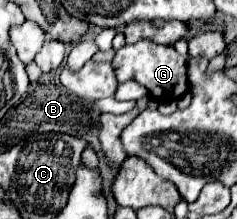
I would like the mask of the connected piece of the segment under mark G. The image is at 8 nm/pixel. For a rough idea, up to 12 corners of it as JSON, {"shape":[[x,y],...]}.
{"shape":[[127,44],[111,64],[155,100],[187,92],[187,62],[173,46]]}

